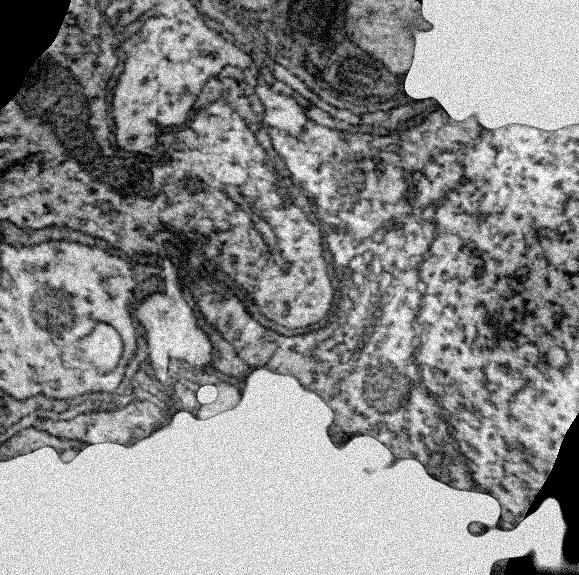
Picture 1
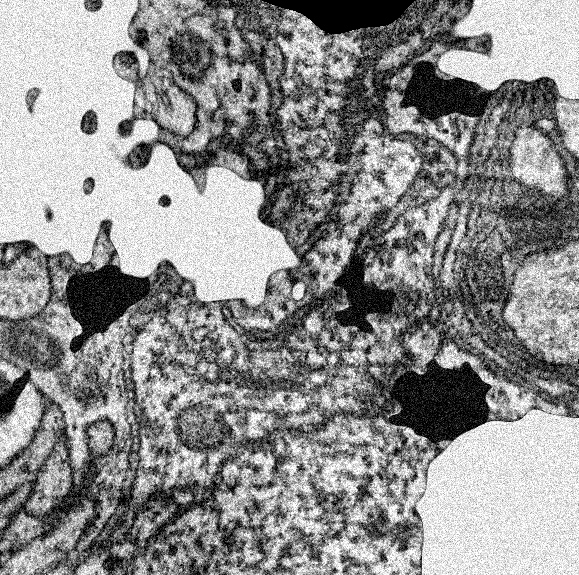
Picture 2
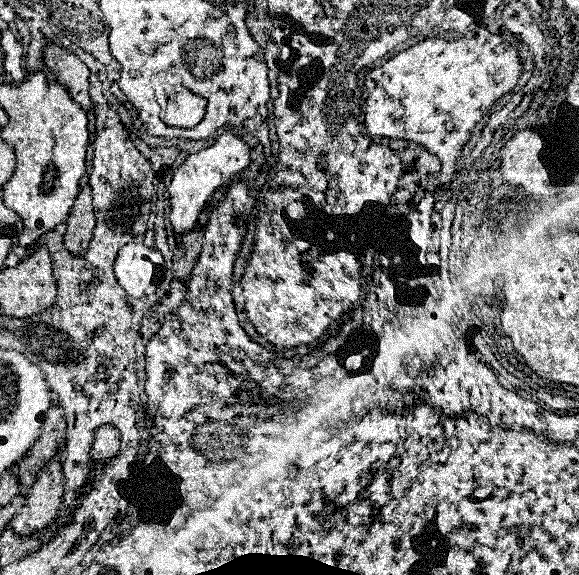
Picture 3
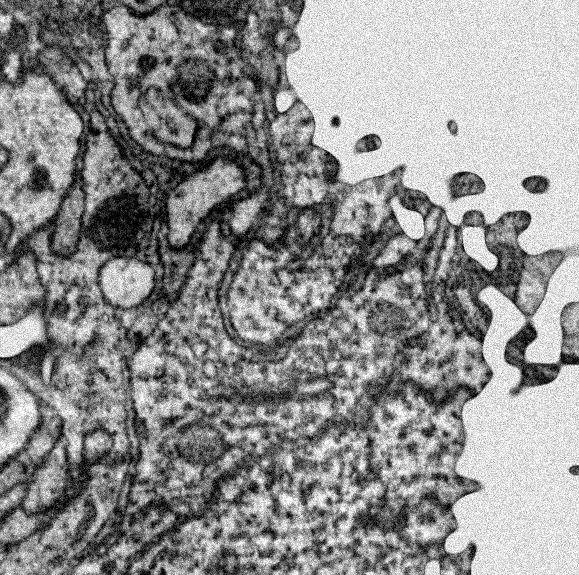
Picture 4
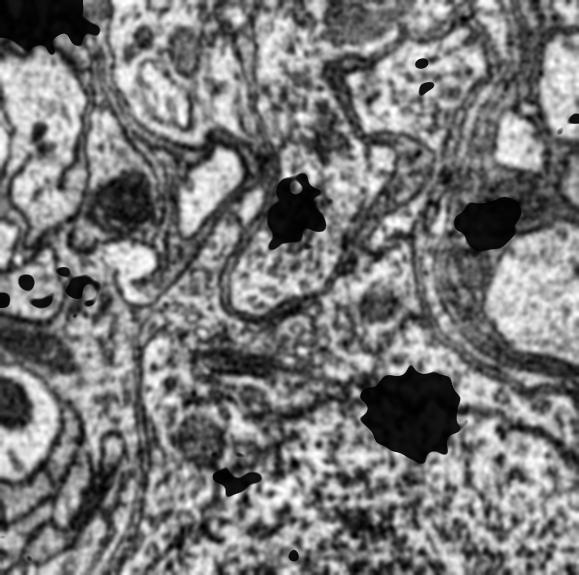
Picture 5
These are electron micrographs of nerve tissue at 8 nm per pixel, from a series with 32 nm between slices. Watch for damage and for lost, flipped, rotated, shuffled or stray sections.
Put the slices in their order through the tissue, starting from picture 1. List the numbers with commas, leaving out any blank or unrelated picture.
1, 3, 2, 4, 5

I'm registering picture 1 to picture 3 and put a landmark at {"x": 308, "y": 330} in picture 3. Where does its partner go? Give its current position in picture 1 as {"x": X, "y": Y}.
{"x": 319, "y": 292}

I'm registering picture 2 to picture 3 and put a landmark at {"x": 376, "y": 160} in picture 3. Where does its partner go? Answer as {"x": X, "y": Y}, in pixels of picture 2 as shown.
{"x": 399, "y": 153}

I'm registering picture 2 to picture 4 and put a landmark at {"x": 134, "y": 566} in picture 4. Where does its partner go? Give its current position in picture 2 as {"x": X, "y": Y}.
{"x": 136, "y": 559}

